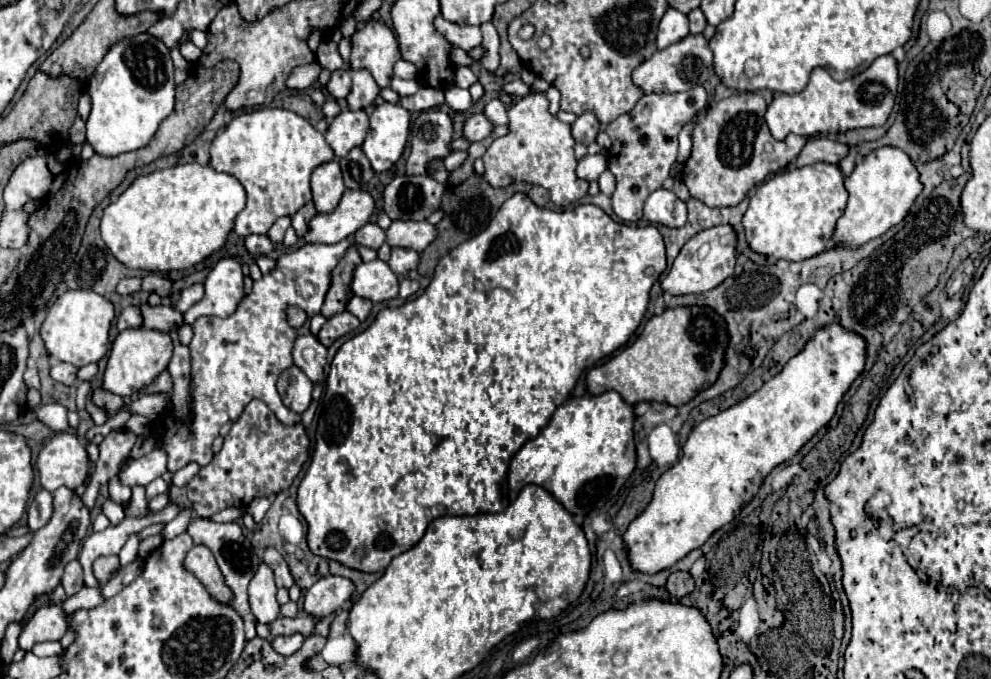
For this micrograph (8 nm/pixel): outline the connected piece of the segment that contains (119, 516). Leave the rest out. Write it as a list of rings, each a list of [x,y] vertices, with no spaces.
[[[105,502],[103,504],[103,514],[111,520],[111,524],[115,526],[115,524],[119,524],[123,518],[125,518],[125,514],[123,514],[123,508],[121,508],[121,504],[117,504],[117,502]]]

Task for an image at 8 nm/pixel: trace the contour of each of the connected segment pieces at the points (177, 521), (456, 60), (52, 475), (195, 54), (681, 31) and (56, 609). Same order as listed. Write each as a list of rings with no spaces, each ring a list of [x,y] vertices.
[[[179,506],[179,514],[163,528],[163,538],[169,540],[169,538],[173,538],[173,536],[183,534],[183,532],[187,530],[187,524],[189,524],[189,520],[191,520],[191,514],[193,514],[191,508]]]
[[[451,48],[449,58],[451,58],[451,64],[453,64],[453,66],[471,66],[471,64],[473,64],[473,60],[471,60],[471,58],[467,56],[467,52],[461,50],[461,48]]]
[[[57,432],[37,456],[39,482],[55,492],[59,486],[77,488],[87,478],[87,452],[73,432]]]
[[[189,40],[183,42],[183,44],[179,44],[179,50],[181,50],[181,54],[183,54],[183,58],[187,62],[195,62],[195,60],[201,58],[201,50],[193,42],[189,42]]]
[[[667,8],[667,12],[663,14],[659,22],[659,30],[657,30],[657,48],[667,48],[669,44],[685,38],[687,34],[689,34],[687,14],[675,8]]]
[[[49,602],[41,606],[25,624],[19,636],[19,648],[31,650],[33,644],[41,640],[61,640],[69,628],[69,614],[63,608],[63,602]]]

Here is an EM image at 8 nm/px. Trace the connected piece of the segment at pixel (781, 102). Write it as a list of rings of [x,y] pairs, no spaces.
[[[891,54],[879,56],[867,70],[845,82],[837,82],[827,70],[815,68],[803,92],[775,94],[765,120],[775,140],[783,140],[789,132],[799,136],[827,136],[855,128],[883,126],[895,104],[897,80],[897,62]]]

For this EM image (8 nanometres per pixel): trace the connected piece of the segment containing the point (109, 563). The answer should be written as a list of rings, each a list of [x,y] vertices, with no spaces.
[[[99,556],[95,562],[93,562],[93,572],[95,572],[95,578],[105,582],[109,578],[109,574],[113,570],[119,568],[119,558],[117,556]]]

